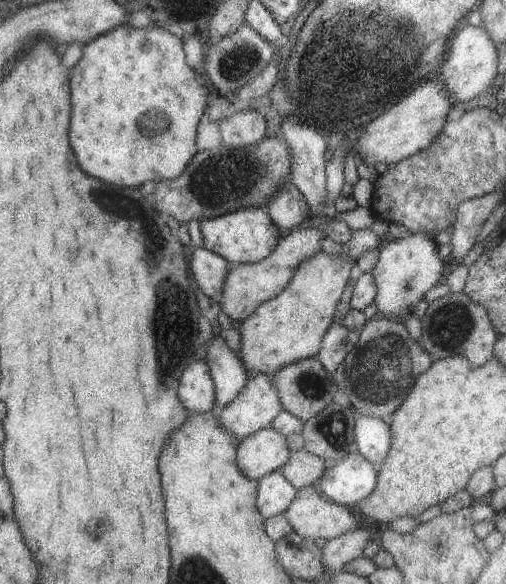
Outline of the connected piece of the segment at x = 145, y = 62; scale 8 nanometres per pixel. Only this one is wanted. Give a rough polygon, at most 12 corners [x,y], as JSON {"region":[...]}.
{"region":[[162,28],[68,70],[78,168],[136,188],[196,150],[208,88]]}

